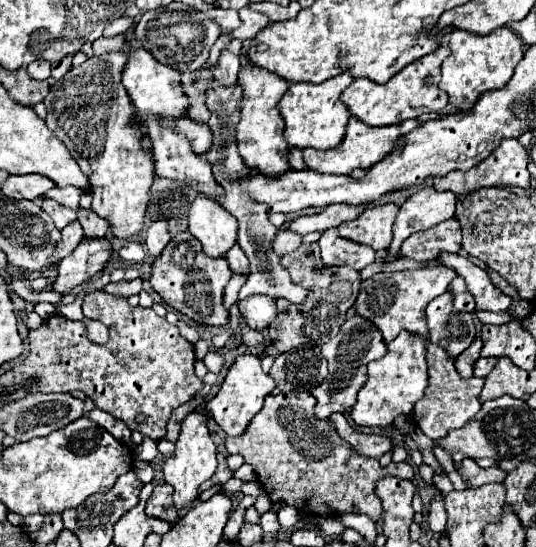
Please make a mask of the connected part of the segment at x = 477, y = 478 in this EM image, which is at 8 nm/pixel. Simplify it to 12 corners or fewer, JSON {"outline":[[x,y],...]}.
{"outline":[[464,459],[462,479],[470,487],[502,483],[506,471],[500,467],[482,469],[474,459]]}

